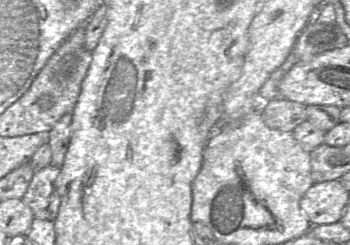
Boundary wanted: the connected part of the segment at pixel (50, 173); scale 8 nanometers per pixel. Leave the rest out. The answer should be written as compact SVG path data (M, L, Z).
M50 164L33 174L21 200L31 209L34 218L49 221L56 219L60 206L56 187L59 170Z

